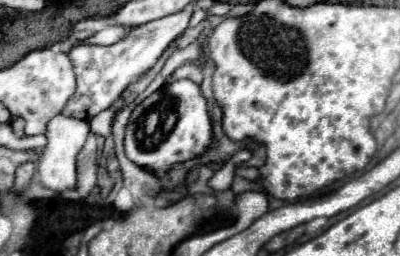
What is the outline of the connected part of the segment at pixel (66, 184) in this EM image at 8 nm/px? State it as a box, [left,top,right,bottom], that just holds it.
[38,115,90,191]

